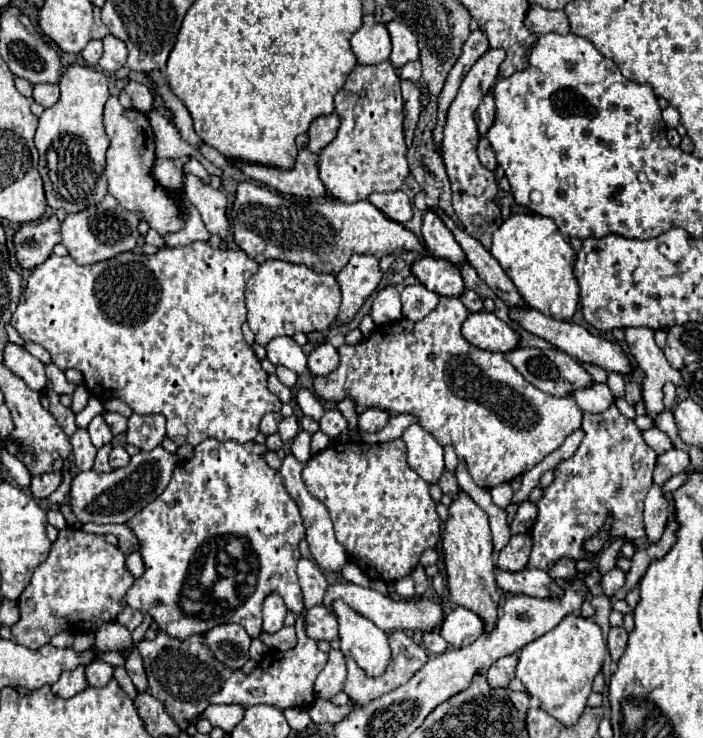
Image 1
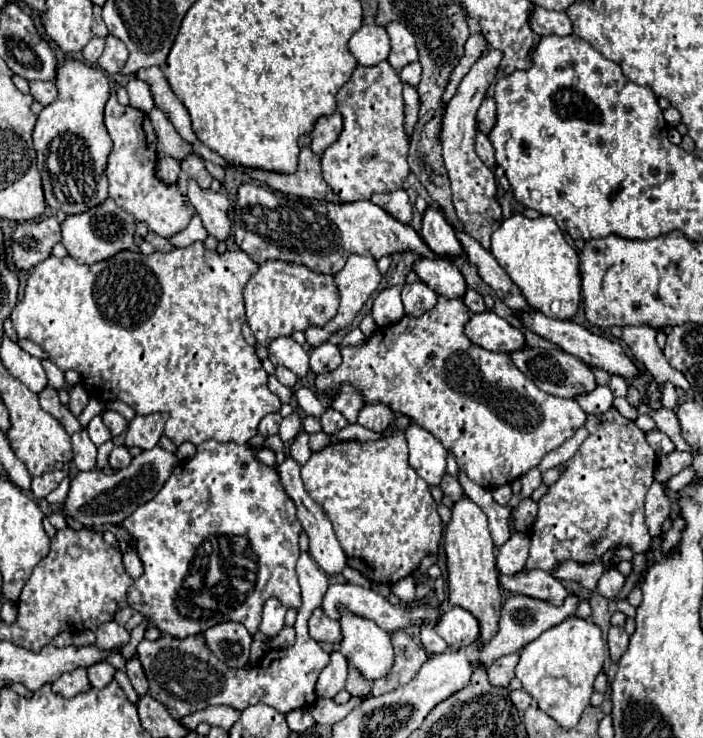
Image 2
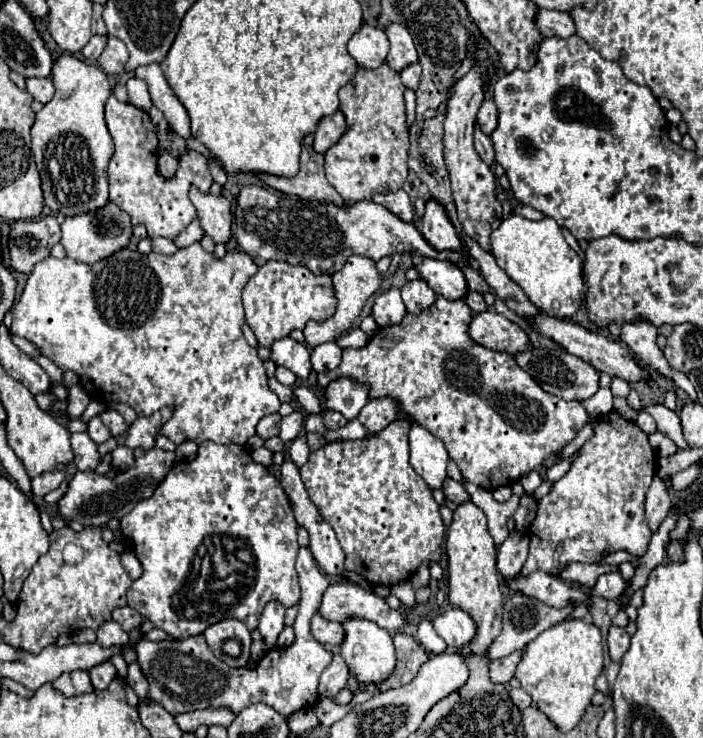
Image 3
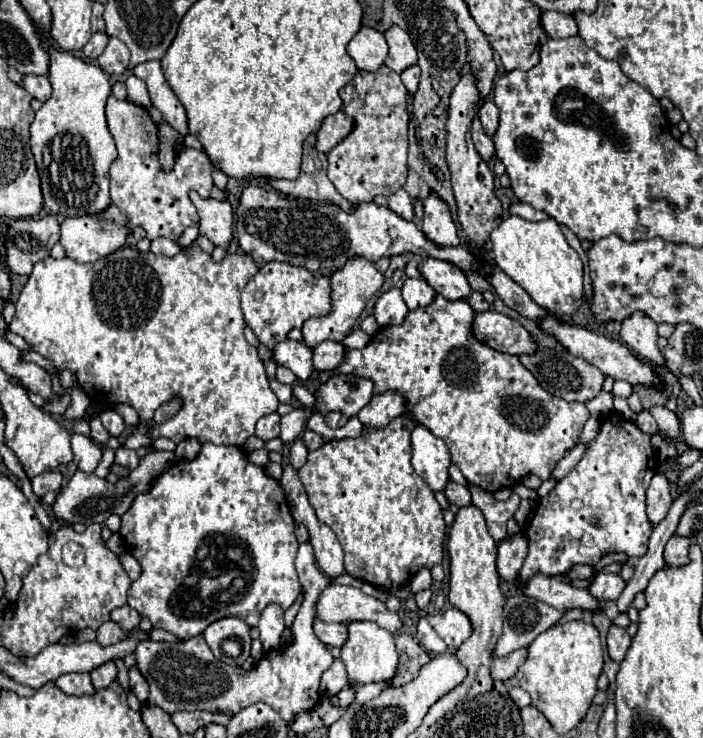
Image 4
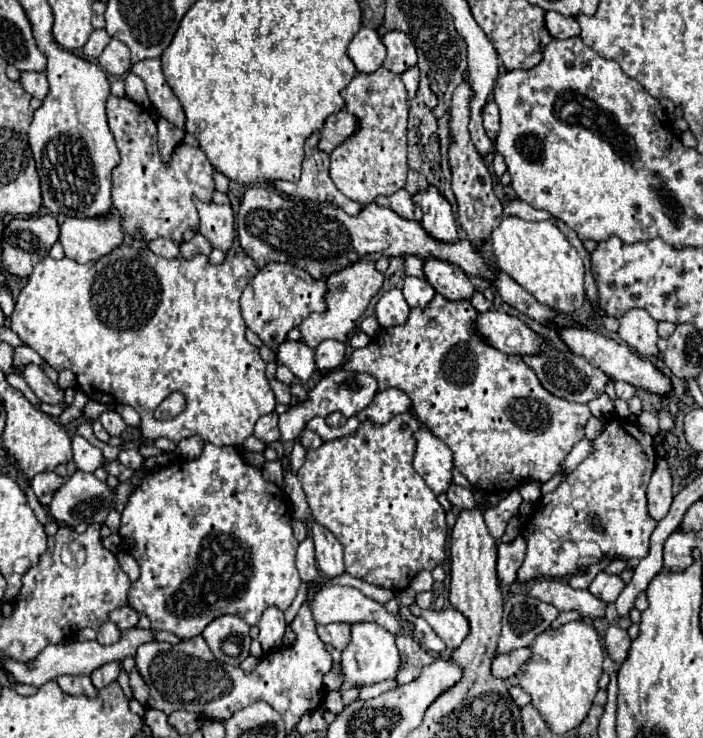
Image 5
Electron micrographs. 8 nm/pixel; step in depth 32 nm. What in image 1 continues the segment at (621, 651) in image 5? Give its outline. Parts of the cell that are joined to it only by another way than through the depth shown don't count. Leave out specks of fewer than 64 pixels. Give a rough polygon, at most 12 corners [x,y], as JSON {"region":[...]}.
{"region":[[618,626],[608,632],[608,648],[614,662],[622,656],[628,632]]}

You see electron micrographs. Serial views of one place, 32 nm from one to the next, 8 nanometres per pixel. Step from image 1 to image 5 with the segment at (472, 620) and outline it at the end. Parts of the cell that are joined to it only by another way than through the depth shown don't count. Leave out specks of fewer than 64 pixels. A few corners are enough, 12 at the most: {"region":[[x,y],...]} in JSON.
{"region":[[416,603],[414,615],[426,618],[450,650],[470,632],[468,620],[456,608],[432,612]]}

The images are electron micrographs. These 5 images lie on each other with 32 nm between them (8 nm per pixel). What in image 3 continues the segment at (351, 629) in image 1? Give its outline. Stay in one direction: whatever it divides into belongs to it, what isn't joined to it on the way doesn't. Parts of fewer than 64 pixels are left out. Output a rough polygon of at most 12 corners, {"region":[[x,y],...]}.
{"region":[[360,618],[342,622],[342,658],[360,682],[388,678],[392,636]]}

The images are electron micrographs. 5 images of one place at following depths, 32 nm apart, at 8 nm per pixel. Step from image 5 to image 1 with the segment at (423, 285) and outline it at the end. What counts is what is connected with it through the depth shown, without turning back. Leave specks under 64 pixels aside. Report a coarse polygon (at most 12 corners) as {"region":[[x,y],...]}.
{"region":[[422,284],[402,290],[402,316],[420,322],[440,296]]}

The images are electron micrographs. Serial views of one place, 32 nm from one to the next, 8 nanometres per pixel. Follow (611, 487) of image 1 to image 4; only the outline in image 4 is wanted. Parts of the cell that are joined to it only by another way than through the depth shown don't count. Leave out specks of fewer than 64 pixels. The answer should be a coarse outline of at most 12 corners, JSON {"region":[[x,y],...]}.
{"region":[[612,414],[540,498],[518,574],[644,556],[650,436]]}

